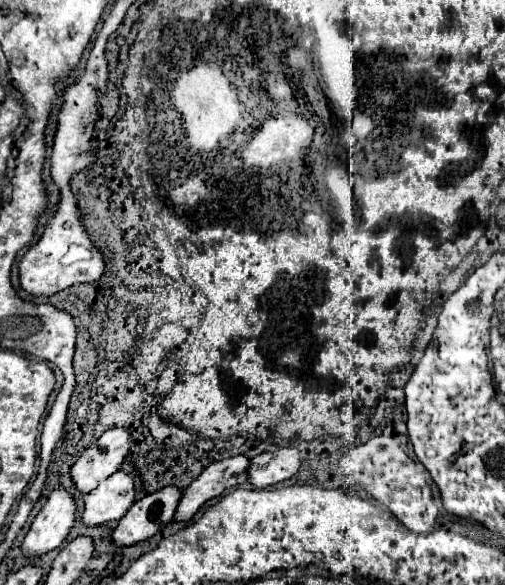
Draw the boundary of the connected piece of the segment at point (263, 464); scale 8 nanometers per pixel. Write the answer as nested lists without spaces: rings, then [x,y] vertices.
[[[280,447],[276,451],[264,451],[250,459],[248,483],[254,487],[270,487],[296,475],[300,467],[300,451],[294,447]]]

